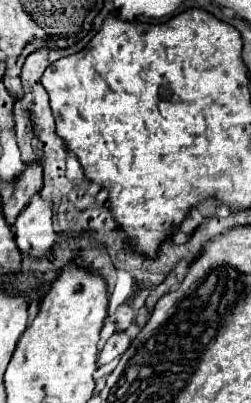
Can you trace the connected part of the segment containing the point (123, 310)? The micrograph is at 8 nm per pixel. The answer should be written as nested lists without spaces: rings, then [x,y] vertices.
[[[121,304],[119,308],[117,308],[117,312],[111,316],[111,320],[113,320],[113,324],[117,326],[115,328],[115,332],[125,332],[129,326],[131,326],[131,322],[133,322],[133,308],[129,306],[129,304]]]

